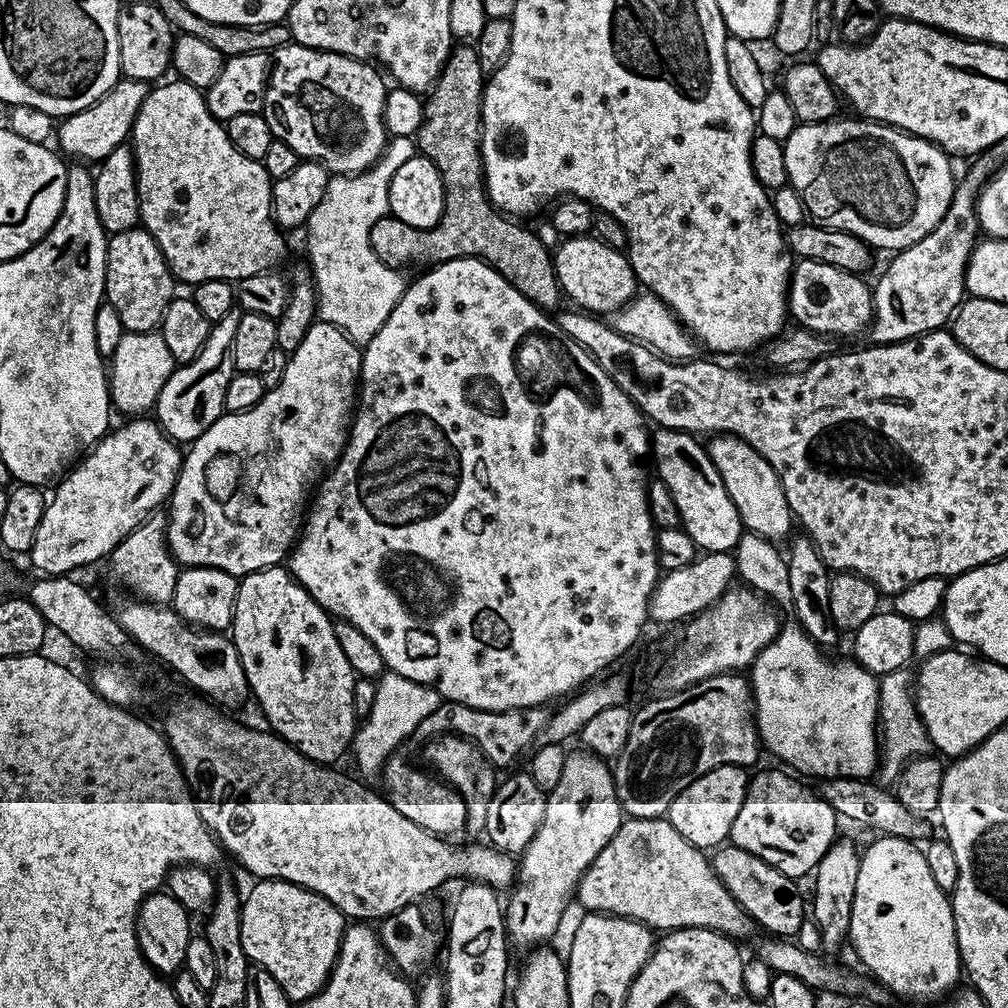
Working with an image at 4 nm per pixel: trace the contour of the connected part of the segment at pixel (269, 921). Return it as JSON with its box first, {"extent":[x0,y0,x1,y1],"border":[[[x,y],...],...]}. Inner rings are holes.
{"extent":[240,880,346,1000],"border":[[[261,880],[243,897],[240,906],[242,950],[257,968],[265,968],[282,986],[289,1000],[316,996],[332,973],[344,937],[346,917],[326,898],[285,880]]]}

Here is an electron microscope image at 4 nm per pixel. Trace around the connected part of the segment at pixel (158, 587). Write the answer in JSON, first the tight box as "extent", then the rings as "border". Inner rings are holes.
{"extent":[110,514,178,606],"border":[[[160,514],[149,515],[140,527],[134,529],[119,546],[110,553],[112,576],[125,584],[133,597],[149,604],[168,606],[174,598],[178,564],[168,550],[166,520]]]}

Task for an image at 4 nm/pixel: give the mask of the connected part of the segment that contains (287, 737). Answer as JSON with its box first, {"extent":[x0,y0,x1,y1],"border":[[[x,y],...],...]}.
{"extent":[230,566,358,765],"border":[[[277,566],[274,568],[263,568],[257,572],[250,572],[239,581],[237,590],[236,606],[232,614],[230,627],[230,639],[236,645],[238,658],[242,662],[242,670],[246,670],[246,682],[251,699],[260,703],[264,716],[268,719],[267,727],[275,732],[277,736],[284,739],[287,744],[292,744],[306,758],[315,760],[317,764],[335,765],[340,755],[349,751],[352,737],[355,736],[358,727],[358,719],[354,712],[354,686],[357,673],[353,672],[350,662],[346,662],[346,654],[342,654],[342,646],[338,646],[338,638],[332,629],[333,621],[329,613],[321,608],[319,602],[301,586],[296,577],[292,575],[287,567]]]}

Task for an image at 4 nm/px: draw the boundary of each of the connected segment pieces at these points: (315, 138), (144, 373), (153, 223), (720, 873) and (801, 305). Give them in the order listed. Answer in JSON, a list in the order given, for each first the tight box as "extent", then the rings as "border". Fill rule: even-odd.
[{"extent":[264,42,390,176],"border":[[[289,42],[277,48],[270,56],[270,71],[268,73],[268,89],[264,91],[264,117],[266,118],[266,126],[270,126],[273,137],[275,139],[286,142],[286,146],[290,146],[290,150],[294,150],[301,158],[305,160],[315,160],[321,164],[323,168],[328,169],[329,173],[339,174],[342,176],[350,176],[354,172],[365,172],[370,165],[376,163],[382,153],[384,153],[384,145],[388,143],[390,135],[384,127],[383,106],[386,93],[386,85],[384,80],[375,72],[377,69],[371,63],[363,60],[355,60],[352,56],[343,56],[337,52],[323,52],[317,48],[307,48],[295,42]]]},{"extent":[108,332,176,416],"border":[[[126,332],[110,360],[110,371],[108,374],[109,395],[113,407],[128,413],[126,414],[128,416],[145,413],[142,411],[146,409],[148,411],[153,409],[157,400],[157,394],[161,392],[162,386],[165,385],[167,378],[169,378],[175,367],[176,363],[173,355],[167,349],[165,339],[158,332]]]},{"extent":[130,78,285,286],"border":[[[179,78],[164,83],[157,83],[142,102],[130,137],[140,195],[140,224],[158,242],[173,277],[185,280],[188,286],[207,280],[235,282],[269,271],[284,256],[285,236],[272,219],[272,177],[261,161],[246,158],[230,142],[227,127],[212,117],[201,89]]]},{"extent":[711,844,806,938],"border":[[[733,844],[719,847],[713,853],[711,862],[717,878],[763,931],[766,929],[780,938],[795,937],[806,918],[806,900],[805,897],[803,900],[795,885],[797,883],[791,877]]]},{"extent":[788,259,873,338],"border":[[[797,259],[788,282],[788,310],[791,319],[796,319],[795,323],[801,329],[808,329],[827,338],[856,336],[863,328],[864,332],[873,322],[873,289],[860,280],[862,279],[857,273],[844,272],[824,262]]]}]

